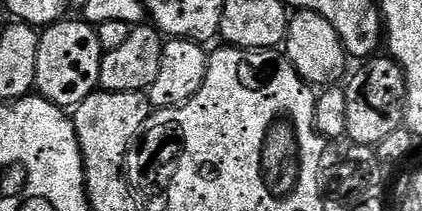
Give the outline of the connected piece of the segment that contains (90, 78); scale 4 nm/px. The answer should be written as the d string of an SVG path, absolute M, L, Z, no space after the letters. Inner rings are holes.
M63 18L49 25L40 35L40 54L36 54L37 95L63 110L73 110L98 88L103 58L97 27L81 18Z

